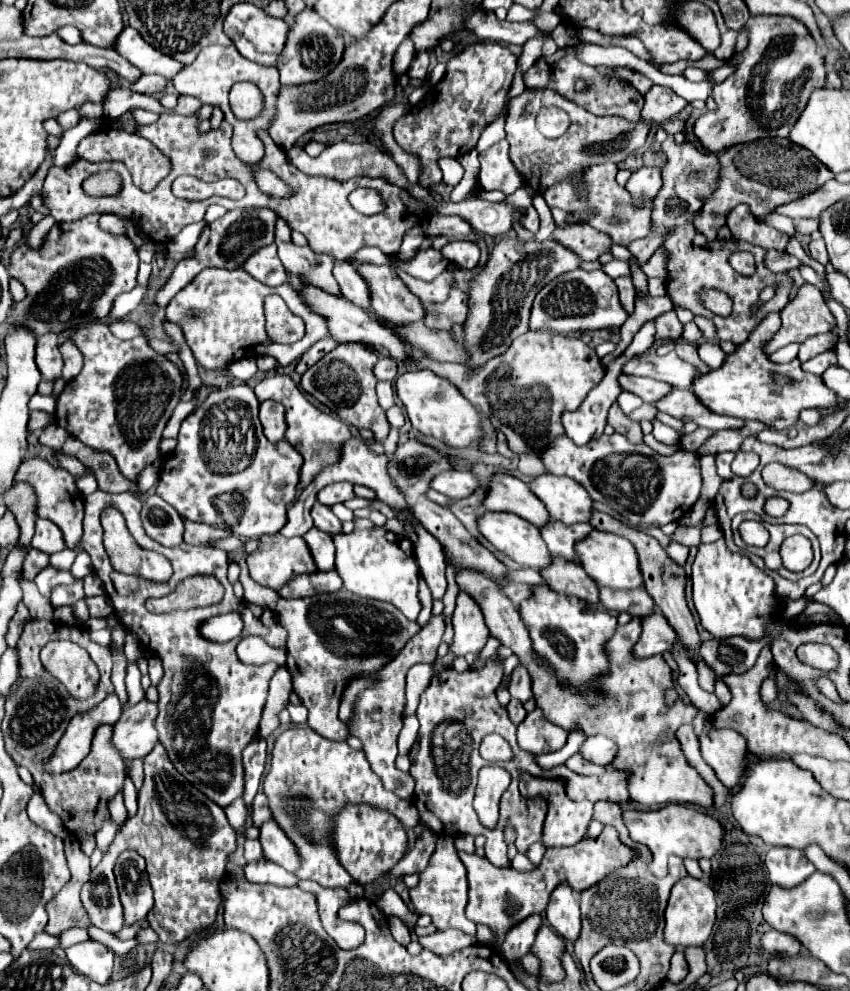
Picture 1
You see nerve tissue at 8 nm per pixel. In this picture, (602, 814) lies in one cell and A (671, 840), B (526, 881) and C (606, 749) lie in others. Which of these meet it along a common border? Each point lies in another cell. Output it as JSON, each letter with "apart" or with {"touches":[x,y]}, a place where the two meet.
{"A":{"touches":[626,826]},"B":{"touches":[619,835]},"C":"apart"}

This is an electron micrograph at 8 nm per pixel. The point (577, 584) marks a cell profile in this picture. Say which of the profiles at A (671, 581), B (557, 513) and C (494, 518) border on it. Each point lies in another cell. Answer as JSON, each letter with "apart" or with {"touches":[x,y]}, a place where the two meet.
{"A":"apart","B":"apart","C":{"touches":[547,565]}}

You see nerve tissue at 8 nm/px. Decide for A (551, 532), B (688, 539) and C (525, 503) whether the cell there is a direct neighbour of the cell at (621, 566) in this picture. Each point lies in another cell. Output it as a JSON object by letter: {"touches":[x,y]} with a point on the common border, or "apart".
{"A":{"touches":[579,539]},"B":"apart","C":"apart"}

